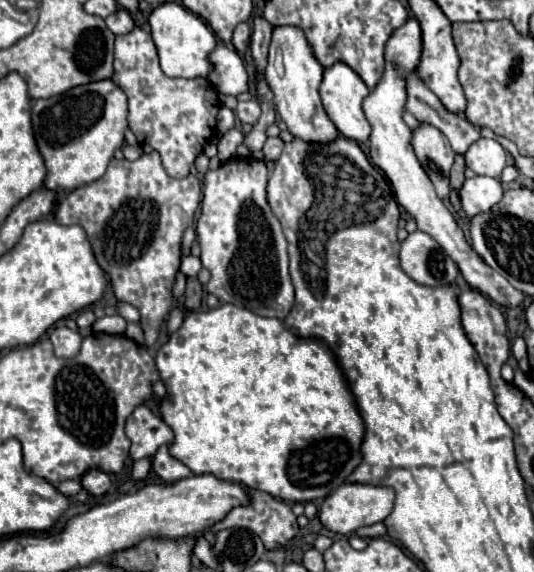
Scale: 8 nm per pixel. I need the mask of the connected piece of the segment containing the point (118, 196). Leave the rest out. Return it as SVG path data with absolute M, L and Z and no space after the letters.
M150 152L150 154L142 154L134 162L112 158L102 178L90 184L78 186L76 190L64 194L54 212L56 222L78 224L86 230L98 264L110 276L116 298L140 310L146 346L154 346L160 324L170 312L170 306L174 300L172 286L176 280L176 272L180 270L180 258L182 258L180 240L182 240L184 230L194 224L194 212L200 206L200 200L202 200L202 190L200 190L200 182L196 176L188 174L184 178L172 178L164 170L158 152Z

